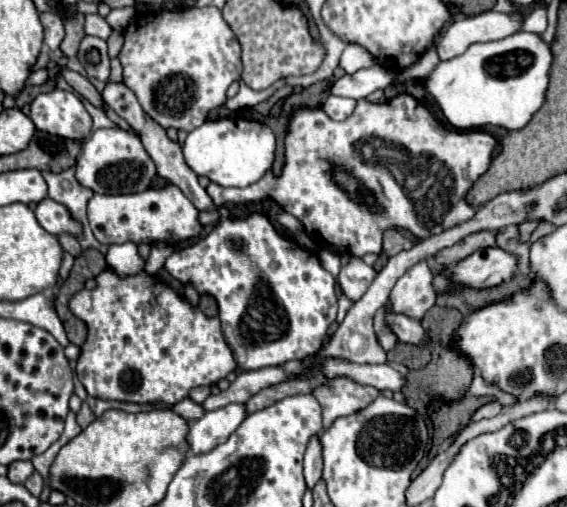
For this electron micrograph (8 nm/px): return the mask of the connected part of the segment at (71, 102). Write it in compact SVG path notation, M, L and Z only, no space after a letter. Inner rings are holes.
M66 90L38 94L30 104L30 120L36 130L56 134L70 140L82 140L90 134L92 118L82 100Z

